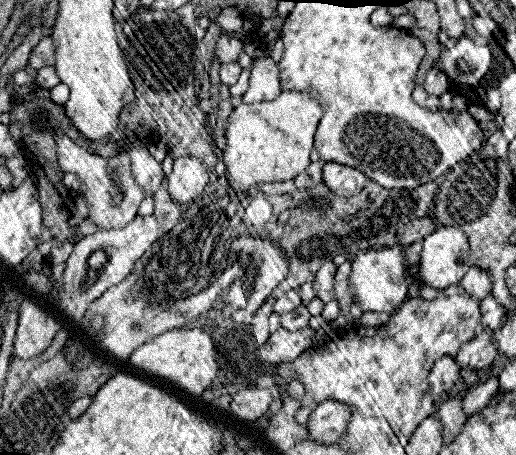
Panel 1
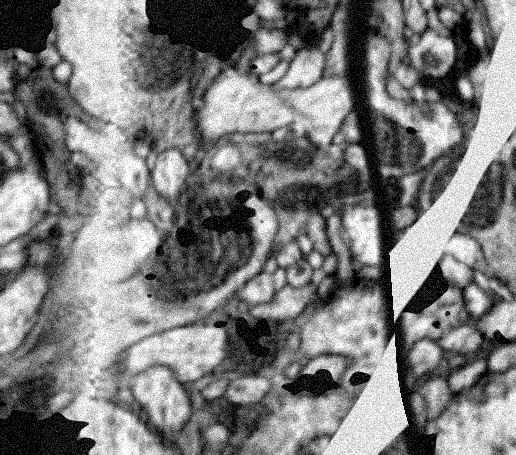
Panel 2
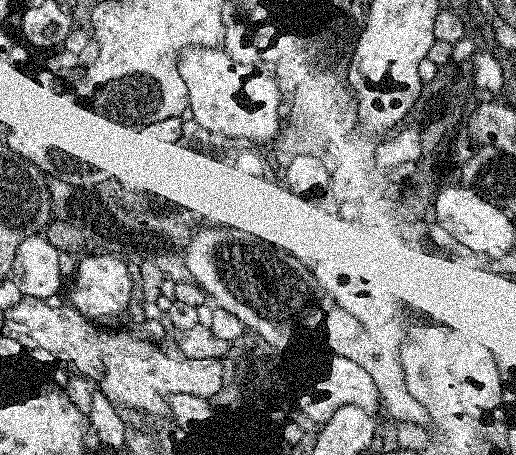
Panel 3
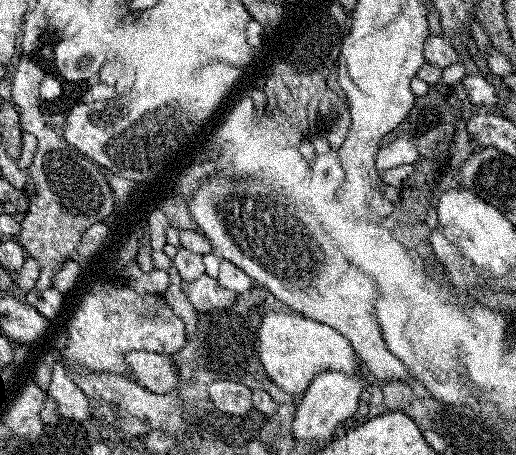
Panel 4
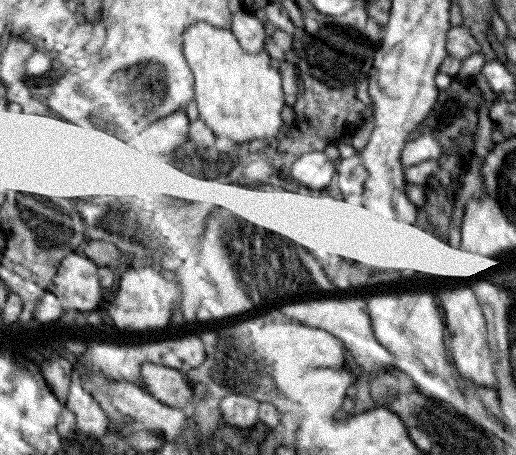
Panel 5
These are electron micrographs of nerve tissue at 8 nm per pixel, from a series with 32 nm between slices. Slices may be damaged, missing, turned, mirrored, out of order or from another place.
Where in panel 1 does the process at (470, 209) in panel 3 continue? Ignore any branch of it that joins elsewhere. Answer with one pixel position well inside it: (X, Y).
(4, 237)

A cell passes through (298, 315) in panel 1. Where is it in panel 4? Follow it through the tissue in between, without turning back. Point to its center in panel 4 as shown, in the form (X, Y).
(190, 264)

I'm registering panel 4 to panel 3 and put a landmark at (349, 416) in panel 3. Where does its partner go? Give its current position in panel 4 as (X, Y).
(328, 384)

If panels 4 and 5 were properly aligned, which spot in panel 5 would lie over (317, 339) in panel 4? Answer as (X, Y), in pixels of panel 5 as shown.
(311, 342)

